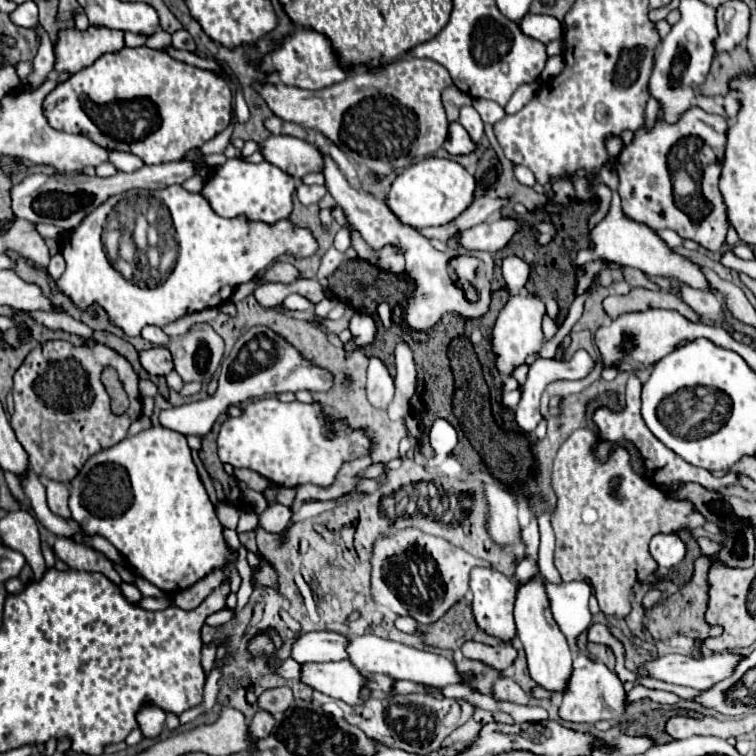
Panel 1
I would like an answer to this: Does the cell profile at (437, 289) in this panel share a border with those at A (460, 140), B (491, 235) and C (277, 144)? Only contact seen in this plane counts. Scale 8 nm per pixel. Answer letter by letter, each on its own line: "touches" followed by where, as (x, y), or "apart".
A: apart
B: touches (476, 250)
C: touches (322, 160)

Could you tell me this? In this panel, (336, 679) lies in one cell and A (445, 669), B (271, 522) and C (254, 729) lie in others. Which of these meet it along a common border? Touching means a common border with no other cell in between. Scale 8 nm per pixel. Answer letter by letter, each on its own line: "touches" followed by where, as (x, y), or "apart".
A: touches (354, 666)
B: apart
C: apart

